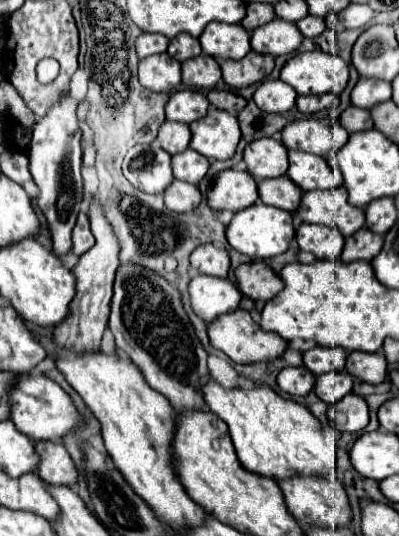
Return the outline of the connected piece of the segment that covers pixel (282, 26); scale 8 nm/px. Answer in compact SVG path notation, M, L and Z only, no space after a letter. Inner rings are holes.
M273 19L267 25L261 25L251 35L251 49L257 53L269 53L273 57L293 53L299 49L303 37L295 23Z

